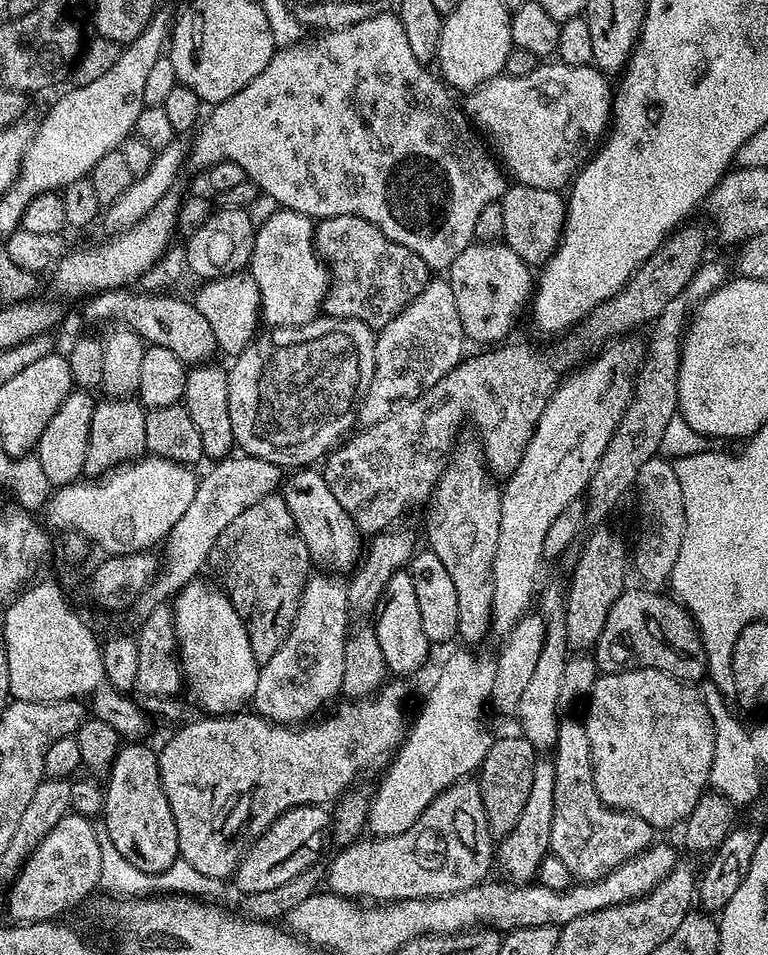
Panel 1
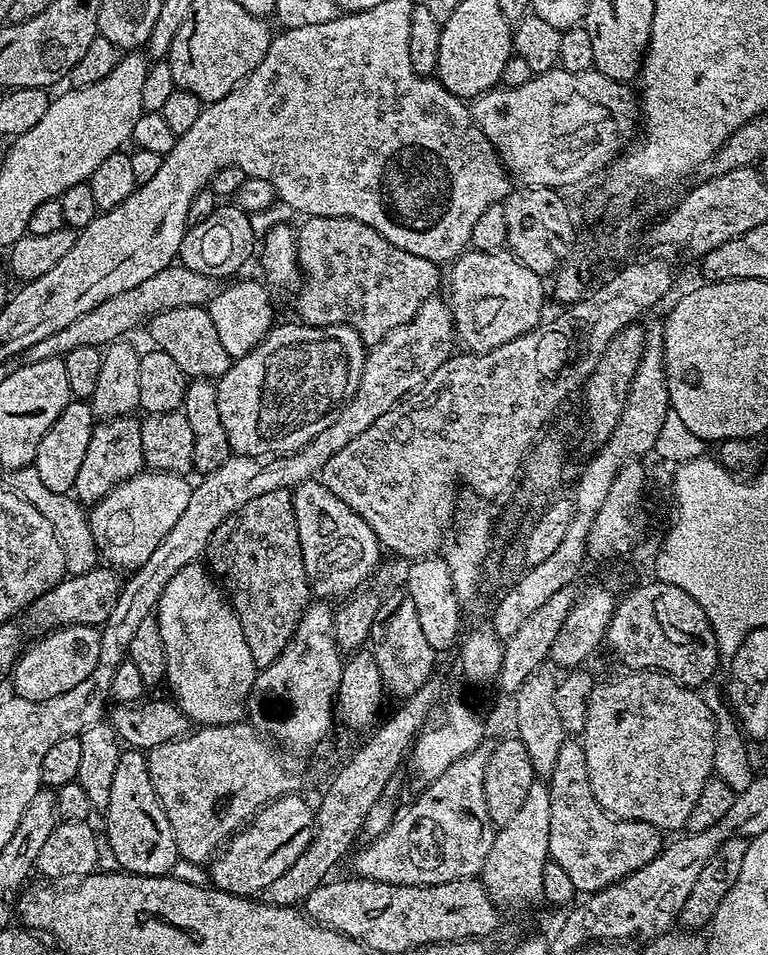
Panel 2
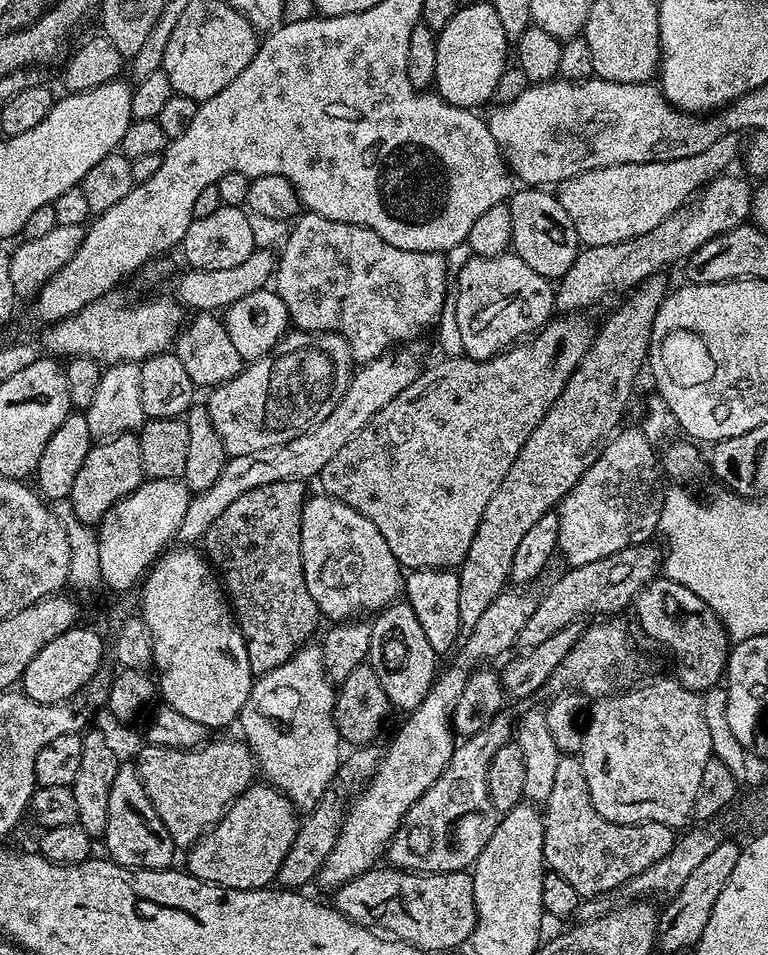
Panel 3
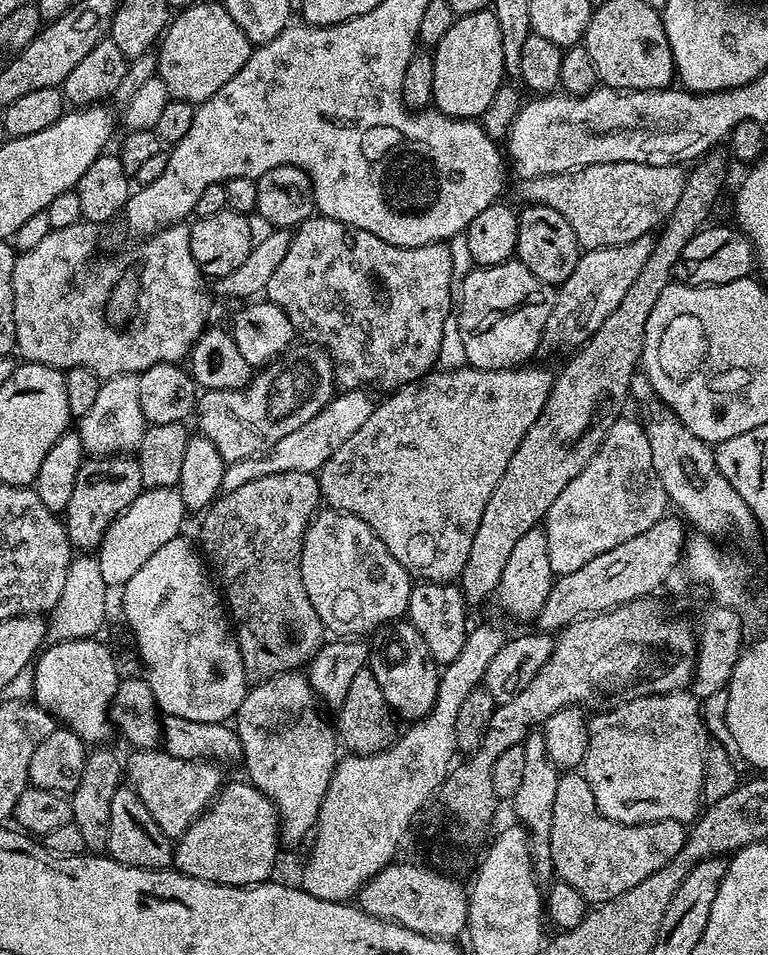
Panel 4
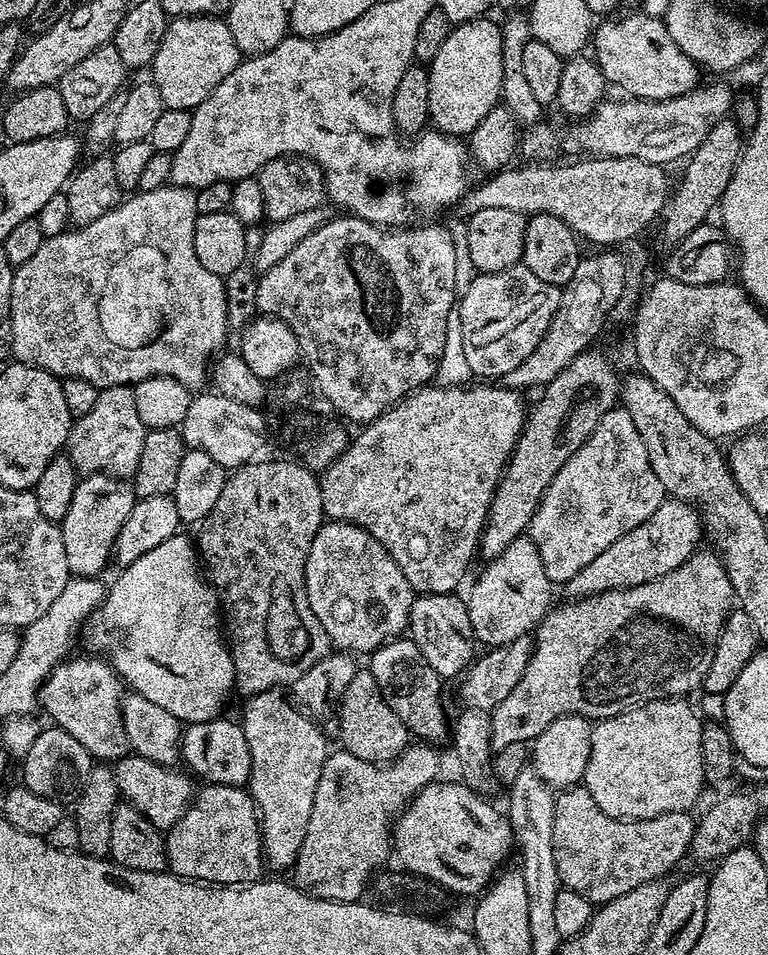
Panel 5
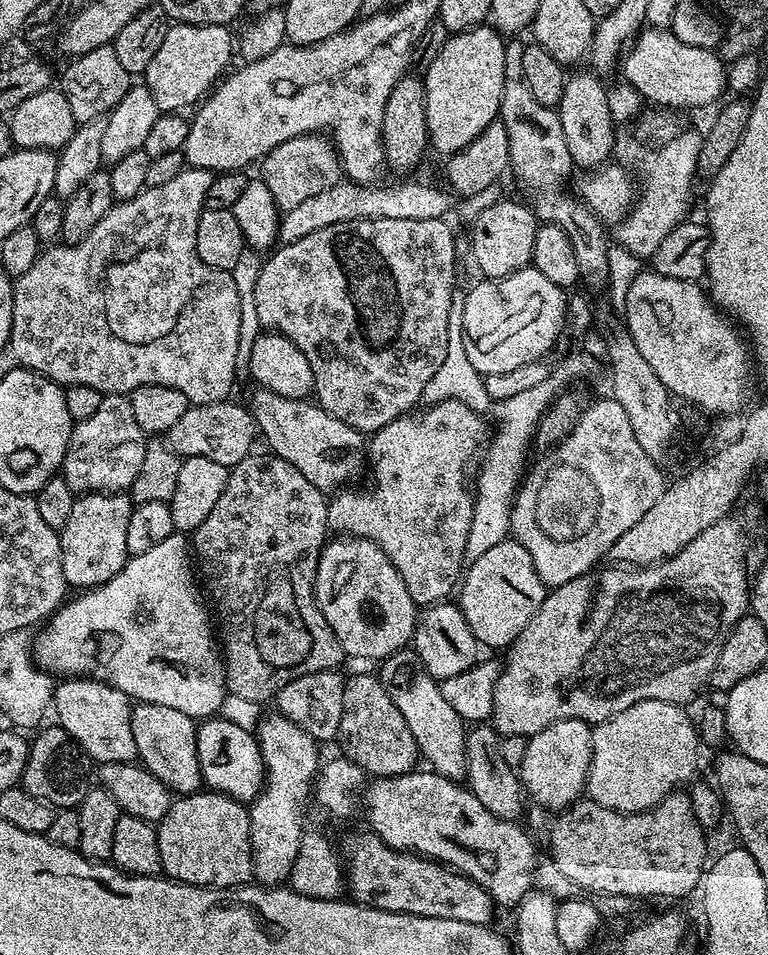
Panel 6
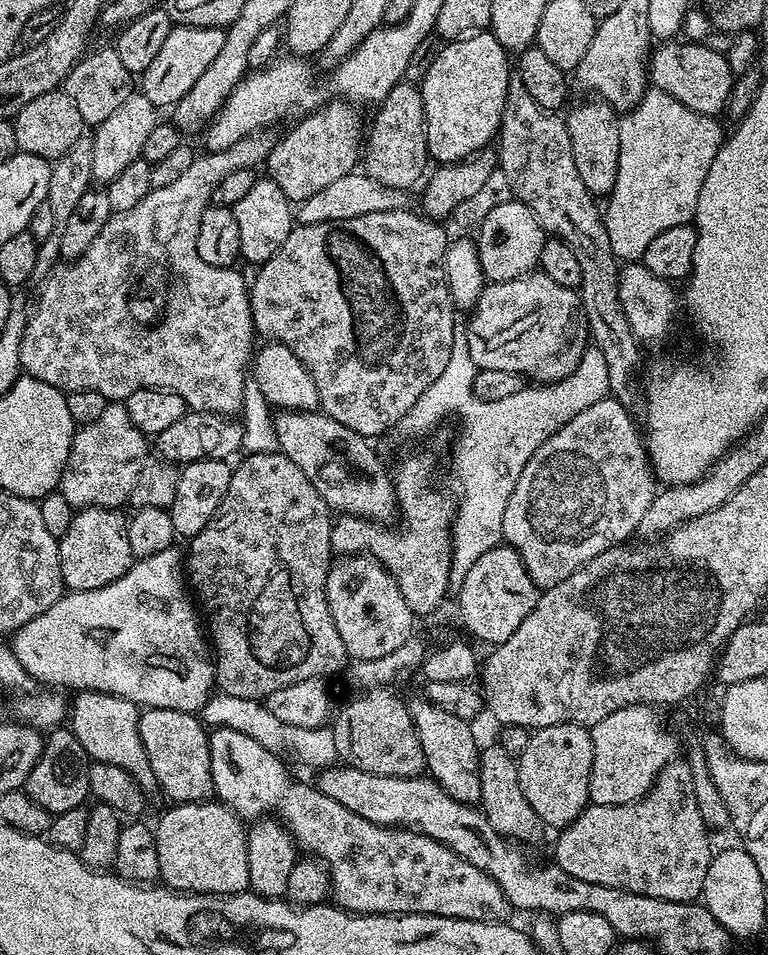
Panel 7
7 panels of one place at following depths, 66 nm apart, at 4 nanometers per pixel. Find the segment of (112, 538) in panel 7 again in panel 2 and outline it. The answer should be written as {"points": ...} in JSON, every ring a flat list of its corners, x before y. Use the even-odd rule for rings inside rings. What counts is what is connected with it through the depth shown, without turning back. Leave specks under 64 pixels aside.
{"points":[[135,415,100,420,90,434,90,447,86,449,82,467,78,470,75,499,85,506,97,504,102,498,106,498,106,494,110,494,122,482,145,471,145,468,140,420]]}

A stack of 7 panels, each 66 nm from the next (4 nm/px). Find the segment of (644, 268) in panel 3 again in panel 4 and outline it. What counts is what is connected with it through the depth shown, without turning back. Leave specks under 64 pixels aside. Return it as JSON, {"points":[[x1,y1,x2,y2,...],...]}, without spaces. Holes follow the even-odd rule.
{"points":[[646,235,633,244,587,249,581,255,578,266,574,266,570,278,566,278,566,282,555,289,554,310,550,310,550,318,546,318,544,327,543,351,556,352,559,348,576,350,587,343,606,318,618,308,626,290,629,290,634,278,641,273,654,246,655,239]]}

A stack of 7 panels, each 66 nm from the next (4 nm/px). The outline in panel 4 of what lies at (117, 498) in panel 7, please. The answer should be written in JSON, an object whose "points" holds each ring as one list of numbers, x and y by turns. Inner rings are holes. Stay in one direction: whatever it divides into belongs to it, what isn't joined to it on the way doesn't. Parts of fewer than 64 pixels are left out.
{"points":[[110,376,101,383,98,399,85,416,79,417,80,445,89,457,119,456,135,453,142,442,146,421,142,406,138,406,136,376]]}

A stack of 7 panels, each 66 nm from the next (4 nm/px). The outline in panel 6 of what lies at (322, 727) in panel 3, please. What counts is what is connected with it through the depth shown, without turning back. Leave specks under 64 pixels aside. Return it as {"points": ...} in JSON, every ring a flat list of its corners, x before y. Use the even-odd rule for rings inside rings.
{"points":[[271,714,260,724,258,739,264,759,264,789,248,808,250,818,250,846,252,847,252,875,260,886,284,886,288,884,290,870,294,870,294,858,298,858,298,846,306,831,304,803,310,800,314,777,322,757,316,753,317,741,302,726,294,726,290,718]]}

